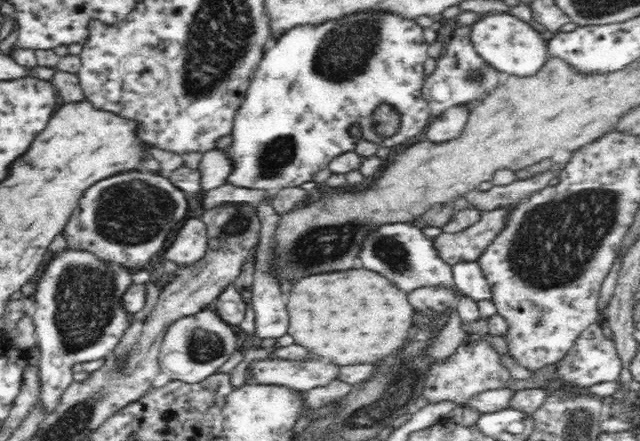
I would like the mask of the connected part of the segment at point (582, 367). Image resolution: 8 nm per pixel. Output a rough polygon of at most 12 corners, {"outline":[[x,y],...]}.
{"outline":[[591,325],[557,364],[559,385],[614,382],[615,345]]}

